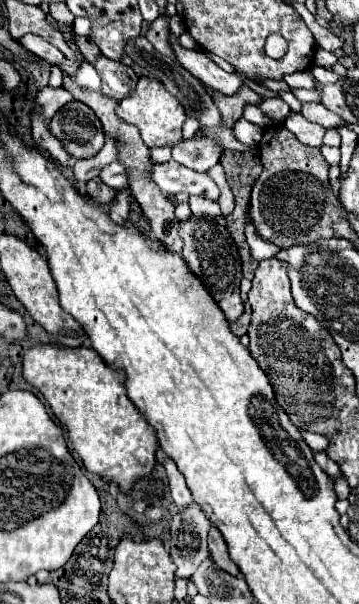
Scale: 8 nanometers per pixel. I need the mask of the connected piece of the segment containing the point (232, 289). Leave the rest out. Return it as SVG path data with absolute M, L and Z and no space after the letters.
M190 215L186 221L180 221L180 239L184 241L184 259L188 261L188 269L208 285L214 301L220 305L228 321L236 321L244 313L244 305L240 301L240 255L238 249L226 229L226 221L222 217L206 217L206 215Z

